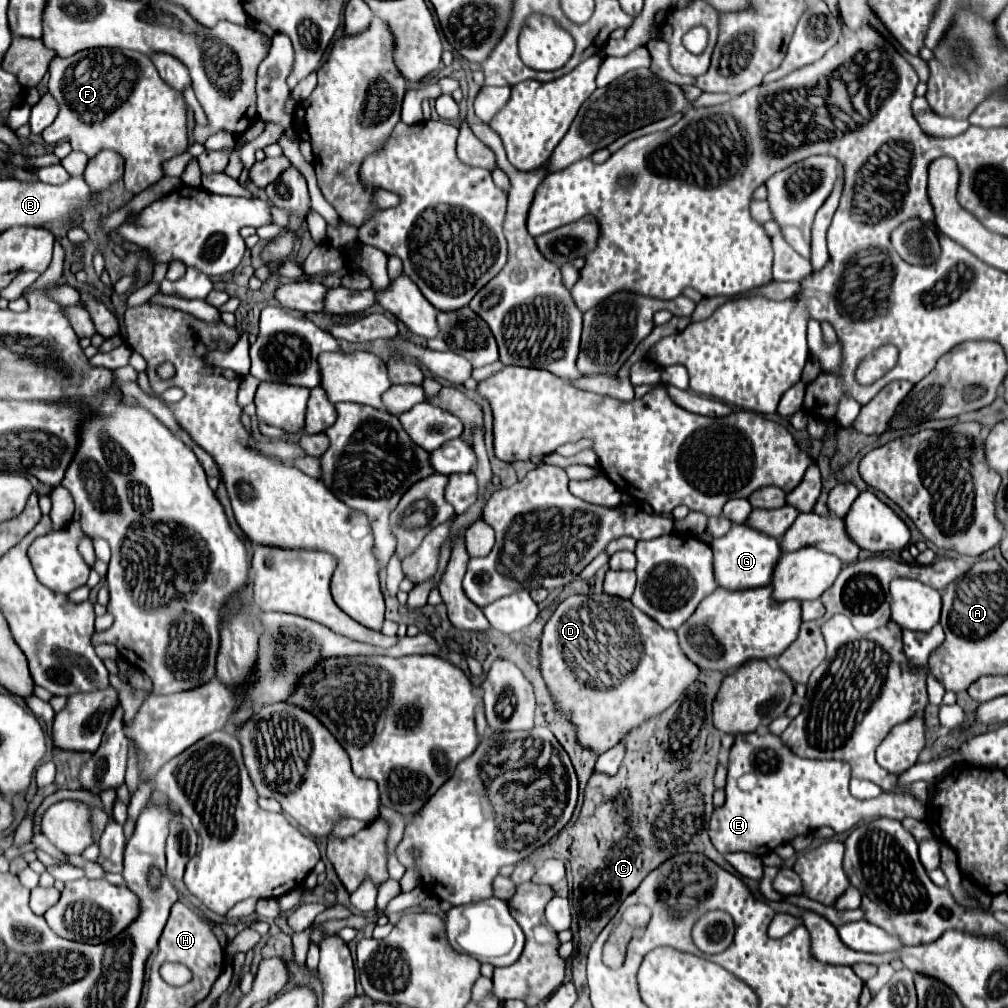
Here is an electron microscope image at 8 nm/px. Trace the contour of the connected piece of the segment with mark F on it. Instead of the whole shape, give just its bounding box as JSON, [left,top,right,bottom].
[42,48,188,194]

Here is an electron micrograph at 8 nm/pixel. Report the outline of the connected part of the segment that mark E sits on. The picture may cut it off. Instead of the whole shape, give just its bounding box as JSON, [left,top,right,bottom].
[710,732,926,856]

